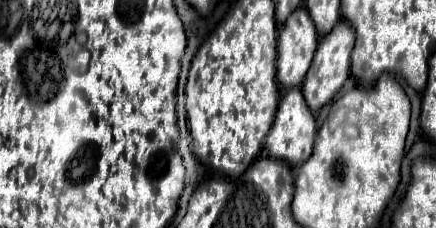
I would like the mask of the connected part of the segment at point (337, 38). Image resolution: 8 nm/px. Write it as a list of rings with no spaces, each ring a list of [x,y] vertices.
[[[338,23],[328,35],[324,35],[318,43],[314,61],[308,69],[308,75],[302,83],[302,95],[308,103],[308,107],[312,109],[312,113],[320,111],[326,103],[330,103],[334,99],[334,95],[342,89],[344,81],[350,75],[350,53],[352,53],[352,43],[354,43],[354,35],[352,29],[348,27],[348,23]]]

